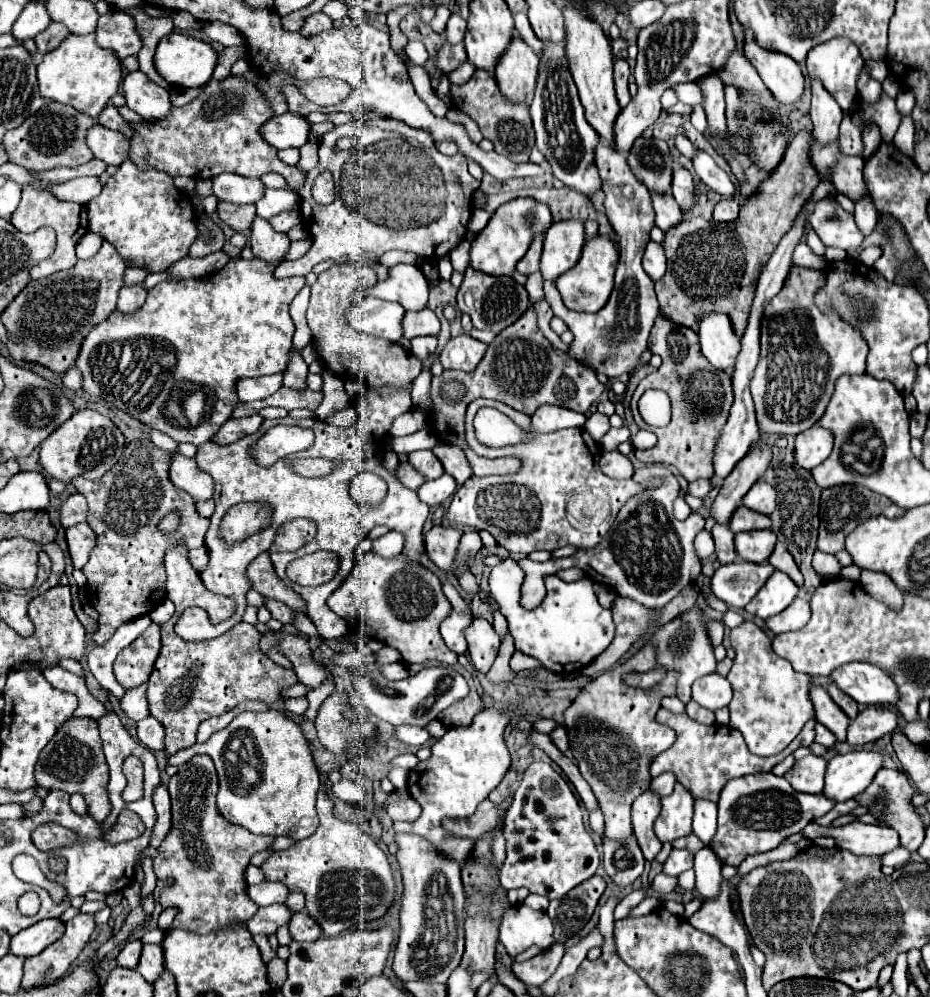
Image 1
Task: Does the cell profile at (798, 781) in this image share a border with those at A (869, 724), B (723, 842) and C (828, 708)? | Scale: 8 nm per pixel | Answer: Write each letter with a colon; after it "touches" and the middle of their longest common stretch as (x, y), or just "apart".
A: apart
B: touches (800, 790)
C: apart

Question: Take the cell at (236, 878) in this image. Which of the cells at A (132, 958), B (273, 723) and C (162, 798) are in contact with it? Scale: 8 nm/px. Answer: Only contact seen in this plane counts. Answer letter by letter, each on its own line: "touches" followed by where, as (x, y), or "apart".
A: apart
B: touches (216, 795)
C: touches (171, 813)

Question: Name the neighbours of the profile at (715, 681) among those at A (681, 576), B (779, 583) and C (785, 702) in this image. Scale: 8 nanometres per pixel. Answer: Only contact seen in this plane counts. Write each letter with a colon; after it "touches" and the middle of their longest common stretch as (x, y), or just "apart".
A: apart
B: apart
C: touches (731, 690)

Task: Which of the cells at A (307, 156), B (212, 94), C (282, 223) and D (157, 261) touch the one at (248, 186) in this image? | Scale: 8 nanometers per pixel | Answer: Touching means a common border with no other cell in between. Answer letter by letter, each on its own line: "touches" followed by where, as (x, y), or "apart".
A: apart
B: touches (234, 173)
C: apart
D: apart

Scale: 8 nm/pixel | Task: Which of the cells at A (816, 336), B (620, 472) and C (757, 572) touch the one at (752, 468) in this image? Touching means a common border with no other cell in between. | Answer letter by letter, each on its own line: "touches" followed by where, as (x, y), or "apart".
A: touches (761, 446)
B: apart
C: apart

